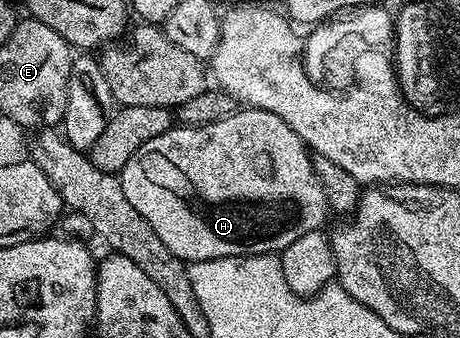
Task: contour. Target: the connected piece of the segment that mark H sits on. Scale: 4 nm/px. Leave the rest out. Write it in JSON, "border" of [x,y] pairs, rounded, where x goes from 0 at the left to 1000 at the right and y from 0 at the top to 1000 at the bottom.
{"border":[[[541,317],[520,320],[515,334],[507,334],[496,352],[478,352],[478,364],[452,364],[450,370],[409,370],[402,376],[372,376],[357,399],[339,399],[339,411],[322,411],[278,470],[278,482],[265,497],[261,533],[270,553],[270,577],[278,577],[278,601],[322,648],[322,663],[330,669],[330,683],[348,695],[348,710],[374,754],[389,760],[393,772],[407,778],[417,772],[450,772],[452,766],[478,766],[480,760],[554,760],[557,754],[611,751],[613,740],[626,734],[652,695],[670,695],[670,683],[687,683],[707,669],[709,630],[713,633],[713,598],[709,592],[709,556],[696,541],[696,530],[683,503],[683,470],[676,444],[665,438],[665,426],[635,388],[609,340],[591,340],[591,328],[572,322],[548,322]]]}

